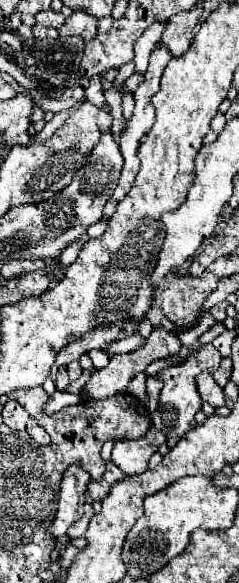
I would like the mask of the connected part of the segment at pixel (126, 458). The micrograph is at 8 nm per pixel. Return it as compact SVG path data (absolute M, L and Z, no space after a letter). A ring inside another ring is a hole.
M154 427L148 429L148 435L138 441L116 441L112 449L112 461L126 473L136 475L144 473L148 469L150 457L158 451L160 443L164 443L166 437L156 431Z

